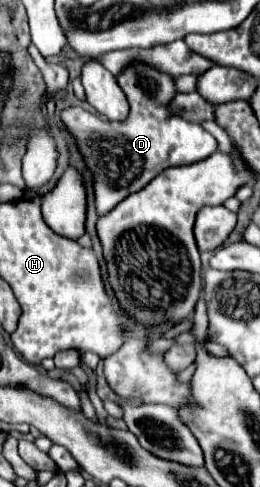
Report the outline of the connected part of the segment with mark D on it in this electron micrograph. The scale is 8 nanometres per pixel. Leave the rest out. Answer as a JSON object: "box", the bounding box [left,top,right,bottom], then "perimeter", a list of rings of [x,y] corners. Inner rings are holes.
{"box":[61,62,217,216],"perimeter":[[[133,62],[133,66],[127,66],[117,76],[117,82],[131,106],[125,122],[97,122],[97,118],[89,118],[87,112],[81,112],[77,116],[67,116],[69,112],[63,112],[61,116],[67,130],[75,136],[77,146],[95,176],[99,216],[111,212],[129,194],[147,186],[161,170],[181,164],[195,164],[217,150],[217,140],[199,124],[187,122],[175,114],[167,116],[167,104],[177,94],[173,76],[161,74],[159,70],[153,70],[153,66],[145,66],[143,62]],[[143,170],[145,184],[131,184],[137,182]]]}

